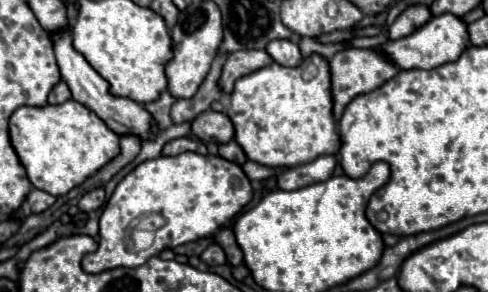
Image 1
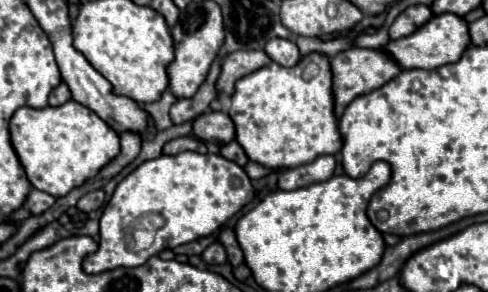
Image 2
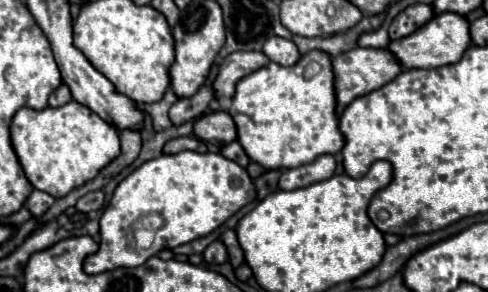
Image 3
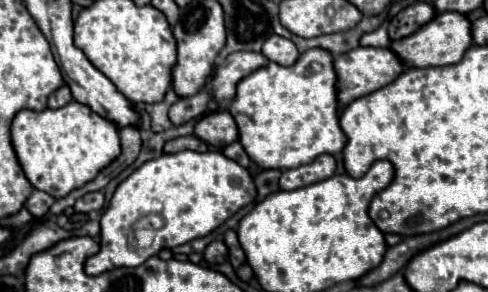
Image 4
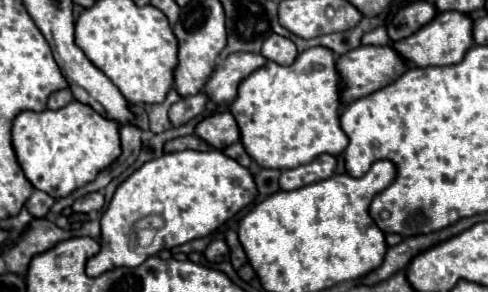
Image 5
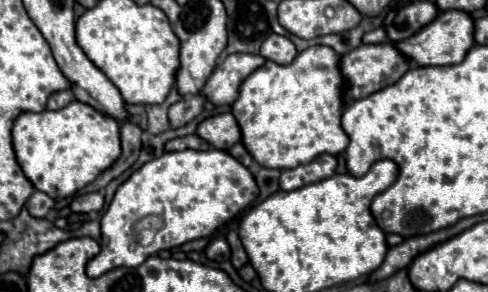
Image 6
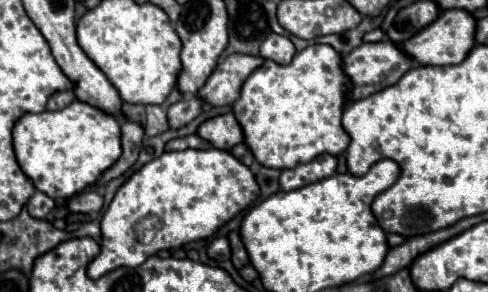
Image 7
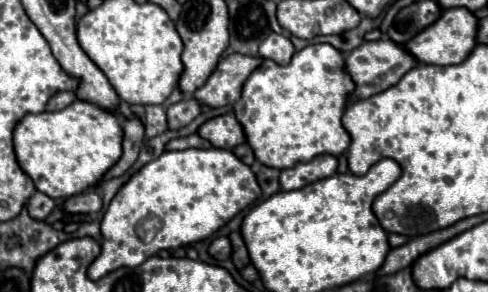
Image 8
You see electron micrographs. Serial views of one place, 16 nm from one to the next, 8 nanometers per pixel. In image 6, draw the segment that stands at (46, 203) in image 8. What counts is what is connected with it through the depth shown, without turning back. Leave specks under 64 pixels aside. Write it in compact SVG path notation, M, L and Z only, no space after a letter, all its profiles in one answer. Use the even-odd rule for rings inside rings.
M36 190L36 192L30 196L30 200L26 202L26 208L28 208L28 212L30 212L34 218L44 218L44 216L50 212L52 206L54 206L54 198L50 198L48 194L44 194L44 192L40 192L40 190Z

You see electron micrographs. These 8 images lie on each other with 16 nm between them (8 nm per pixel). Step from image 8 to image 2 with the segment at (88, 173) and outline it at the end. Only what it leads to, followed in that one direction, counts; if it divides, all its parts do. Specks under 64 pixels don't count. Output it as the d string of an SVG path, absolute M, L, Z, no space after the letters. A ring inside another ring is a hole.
M76 100L46 108L18 108L10 118L10 140L32 186L56 198L66 196L76 186L82 186L120 154L118 134L90 108Z

